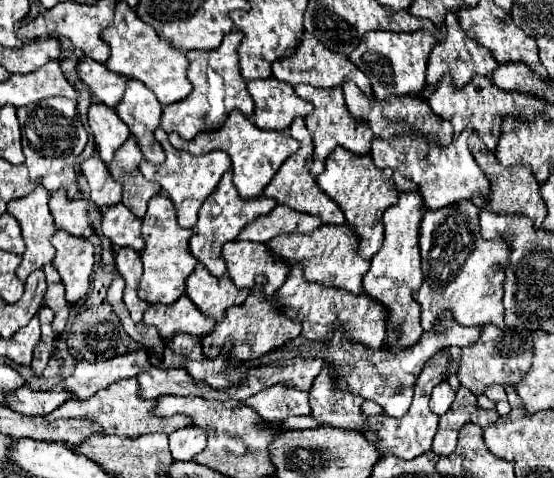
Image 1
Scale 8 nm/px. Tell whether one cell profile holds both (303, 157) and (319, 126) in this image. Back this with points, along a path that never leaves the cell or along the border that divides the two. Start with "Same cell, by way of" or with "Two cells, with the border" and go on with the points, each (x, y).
Two cells, with the border (305, 119), (307, 129), (313, 138), (313, 162), (311, 167), (309, 167), (309, 171), (316, 179)

